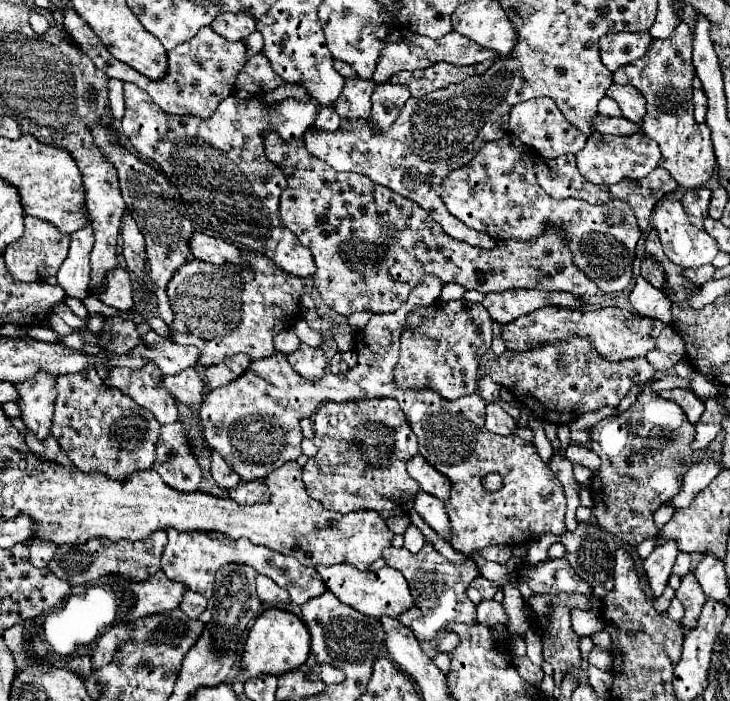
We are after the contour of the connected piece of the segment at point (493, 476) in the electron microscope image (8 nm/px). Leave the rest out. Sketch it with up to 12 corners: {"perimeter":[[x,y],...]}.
{"perimeter":[[490,473],[482,479],[484,491],[498,491],[502,477]]}

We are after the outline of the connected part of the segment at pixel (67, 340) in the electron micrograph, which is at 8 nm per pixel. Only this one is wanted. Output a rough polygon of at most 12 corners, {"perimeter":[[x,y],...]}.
{"perimeter":[[68,333],[58,335],[58,341],[70,349],[84,347],[80,335]]}

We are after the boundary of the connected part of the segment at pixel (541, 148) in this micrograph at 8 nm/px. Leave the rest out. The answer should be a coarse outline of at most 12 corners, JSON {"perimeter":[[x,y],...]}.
{"perimeter":[[548,97],[518,103],[510,133],[540,157],[578,153],[586,135]]}

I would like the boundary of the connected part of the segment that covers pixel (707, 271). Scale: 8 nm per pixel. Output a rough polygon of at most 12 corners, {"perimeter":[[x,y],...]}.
{"perimeter":[[712,265],[694,271],[684,269],[684,277],[694,285],[704,285],[714,277]]}

